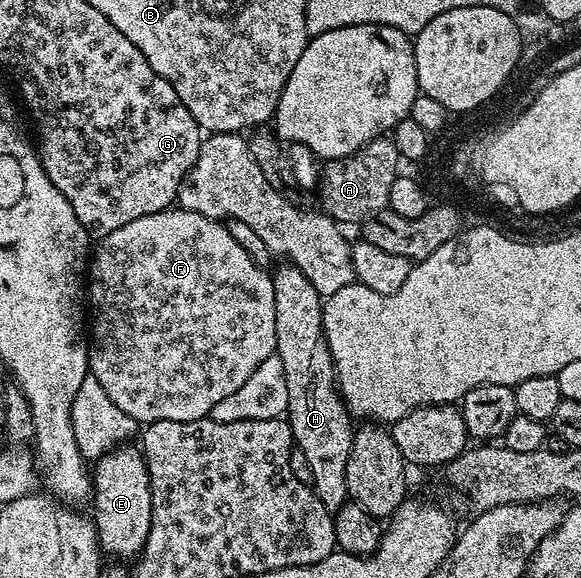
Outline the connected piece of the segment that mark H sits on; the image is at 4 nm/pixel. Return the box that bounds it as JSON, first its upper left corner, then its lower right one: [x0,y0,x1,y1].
[272,264,356,512]

